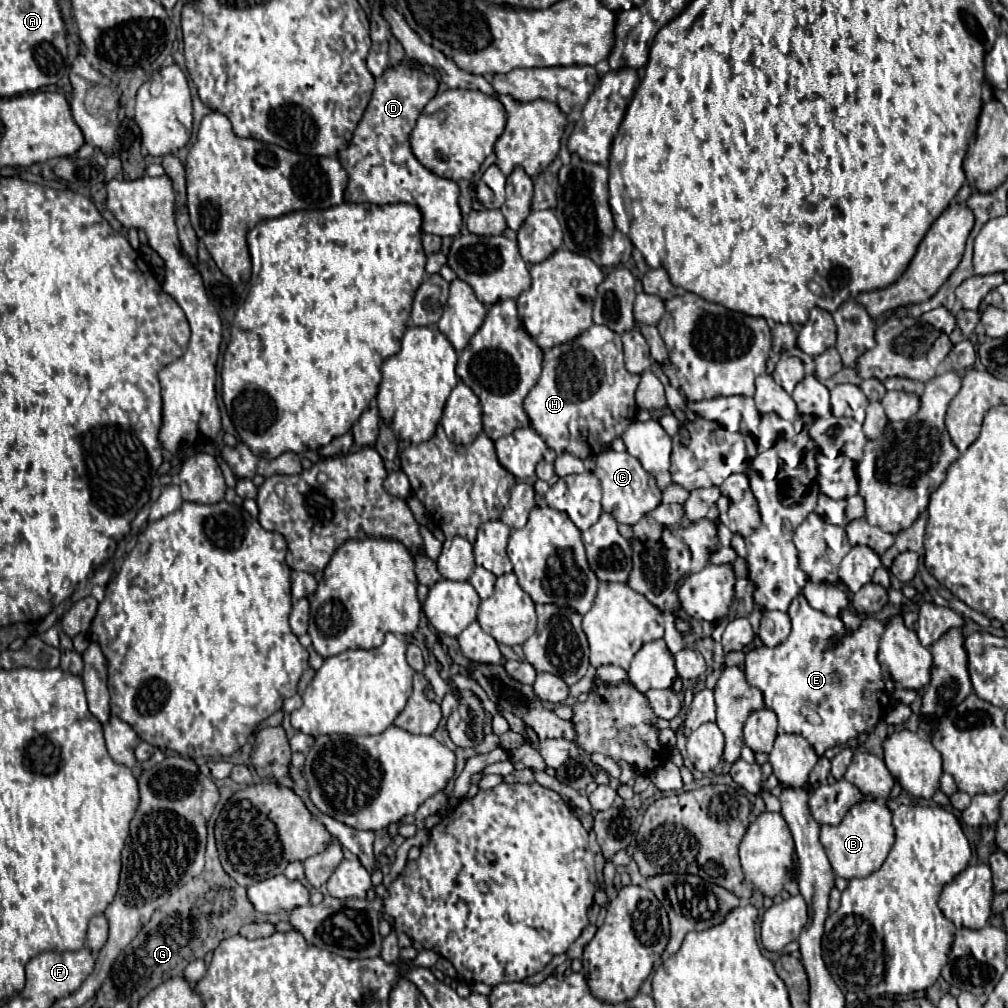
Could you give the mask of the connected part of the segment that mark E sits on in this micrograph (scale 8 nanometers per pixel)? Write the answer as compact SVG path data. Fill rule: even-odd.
M799 594L799 598L791 602L787 614L793 624L787 640L773 648L759 646L749 650L745 654L745 676L751 686L757 686L763 692L765 706L773 710L779 720L779 732L801 734L815 748L815 752L823 756L827 748L845 744L865 730L873 730L879 722L885 720L887 708L891 710L891 696L885 688L881 666L877 662L877 644L885 630L885 624L875 618L863 618L861 628L853 634L847 634L841 618L831 618L811 608L803 594ZM835 634L841 636L841 644L837 648L829 648L829 638ZM837 654L841 654L843 664L837 664Z

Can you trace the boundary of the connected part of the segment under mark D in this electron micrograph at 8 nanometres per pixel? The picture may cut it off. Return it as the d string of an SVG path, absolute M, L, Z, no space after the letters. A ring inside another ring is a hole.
M405 64L389 66L383 76L377 78L373 98L363 114L363 120L359 122L355 136L351 140L351 146L347 150L339 152L339 162L349 174L349 184L345 190L345 202L371 202L371 204L397 204L407 202L419 206L423 214L423 232L435 234L435 236L457 236L461 230L463 218L459 210L459 186L453 180L441 178L427 170L411 152L407 136L413 130L421 110L427 106L427 102L437 94L437 80L435 76L429 76L421 70L411 70Z

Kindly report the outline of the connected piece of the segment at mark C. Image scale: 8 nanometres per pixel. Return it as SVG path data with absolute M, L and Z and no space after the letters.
M603 450L597 456L597 468L595 468L595 476L601 482L601 490L603 490L603 510L609 512L617 522L625 522L625 524L635 524L637 520L641 520L647 512L651 512L655 506L661 504L661 490L655 482L655 478L643 470L641 462L633 456L629 456L627 452L615 452L615 450Z

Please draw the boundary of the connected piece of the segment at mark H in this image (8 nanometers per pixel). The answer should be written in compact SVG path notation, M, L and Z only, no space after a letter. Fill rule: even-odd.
M593 324L589 330L579 334L575 340L559 344L545 352L543 358L543 372L539 376L539 382L531 388L531 392L525 398L525 412L533 424L533 428L539 432L539 436L545 440L549 448L553 448L557 454L571 452L579 458L591 458L597 456L607 442L619 438L629 424L637 416L637 404L635 404L635 390L639 384L639 376L625 370L623 364L623 352L621 352L621 336L609 330L607 326ZM613 344L615 354L605 358L605 346Z

